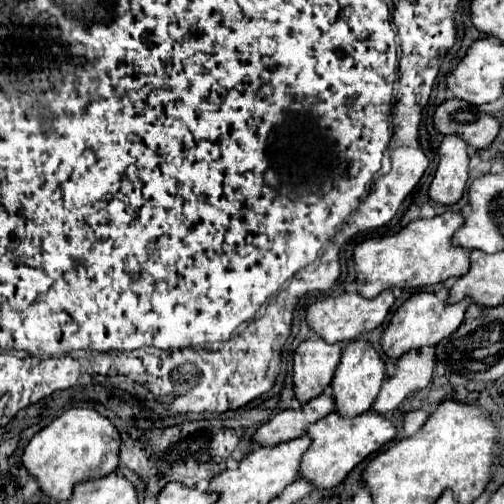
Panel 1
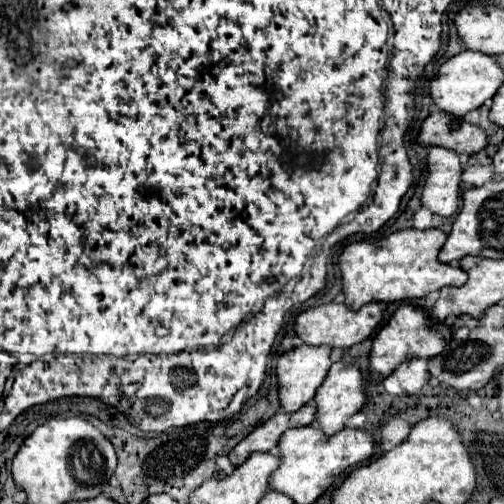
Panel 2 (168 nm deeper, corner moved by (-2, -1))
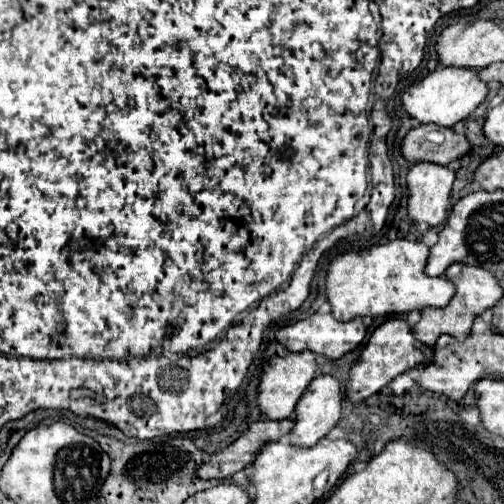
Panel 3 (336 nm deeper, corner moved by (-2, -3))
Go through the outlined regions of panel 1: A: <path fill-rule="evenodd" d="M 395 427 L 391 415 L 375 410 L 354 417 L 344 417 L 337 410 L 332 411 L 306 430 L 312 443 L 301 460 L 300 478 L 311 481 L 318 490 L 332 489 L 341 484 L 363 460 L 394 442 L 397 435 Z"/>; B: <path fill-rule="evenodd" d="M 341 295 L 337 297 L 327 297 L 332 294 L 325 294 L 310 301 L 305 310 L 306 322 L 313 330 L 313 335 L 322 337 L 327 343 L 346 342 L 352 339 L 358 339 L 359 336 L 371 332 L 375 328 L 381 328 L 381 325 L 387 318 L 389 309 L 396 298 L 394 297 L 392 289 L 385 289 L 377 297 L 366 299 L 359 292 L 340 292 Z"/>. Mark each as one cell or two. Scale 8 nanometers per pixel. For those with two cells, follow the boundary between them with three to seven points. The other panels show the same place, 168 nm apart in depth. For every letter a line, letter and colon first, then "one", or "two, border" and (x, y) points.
A: one
B: one

